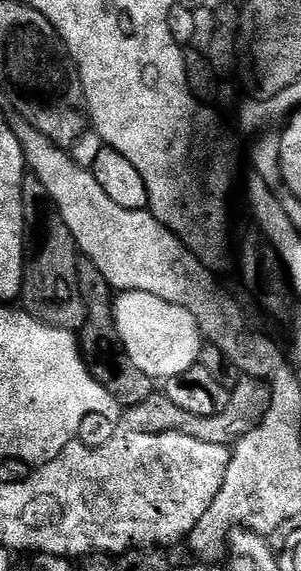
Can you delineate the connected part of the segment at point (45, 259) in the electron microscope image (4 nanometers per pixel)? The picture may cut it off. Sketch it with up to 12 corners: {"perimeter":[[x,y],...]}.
{"perimeter":[[25,177],[30,212],[23,309],[83,331],[76,241],[42,180]]}

